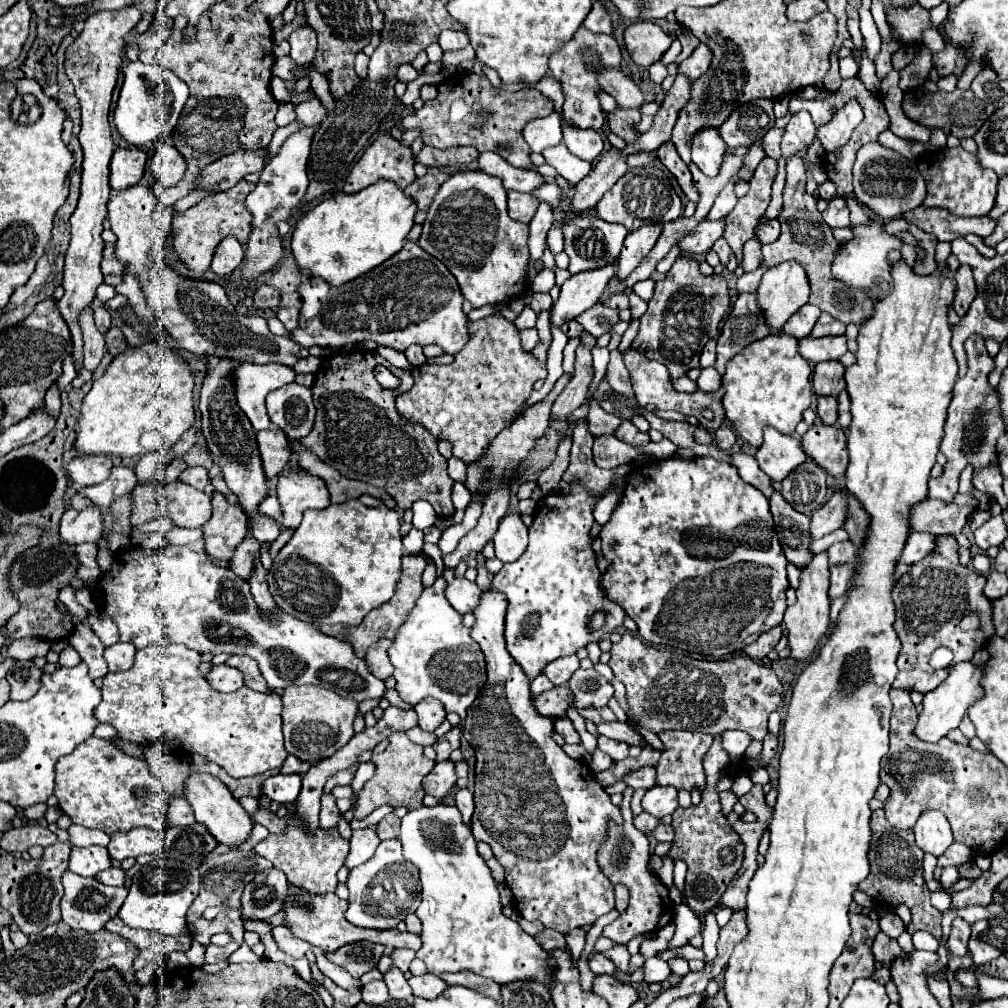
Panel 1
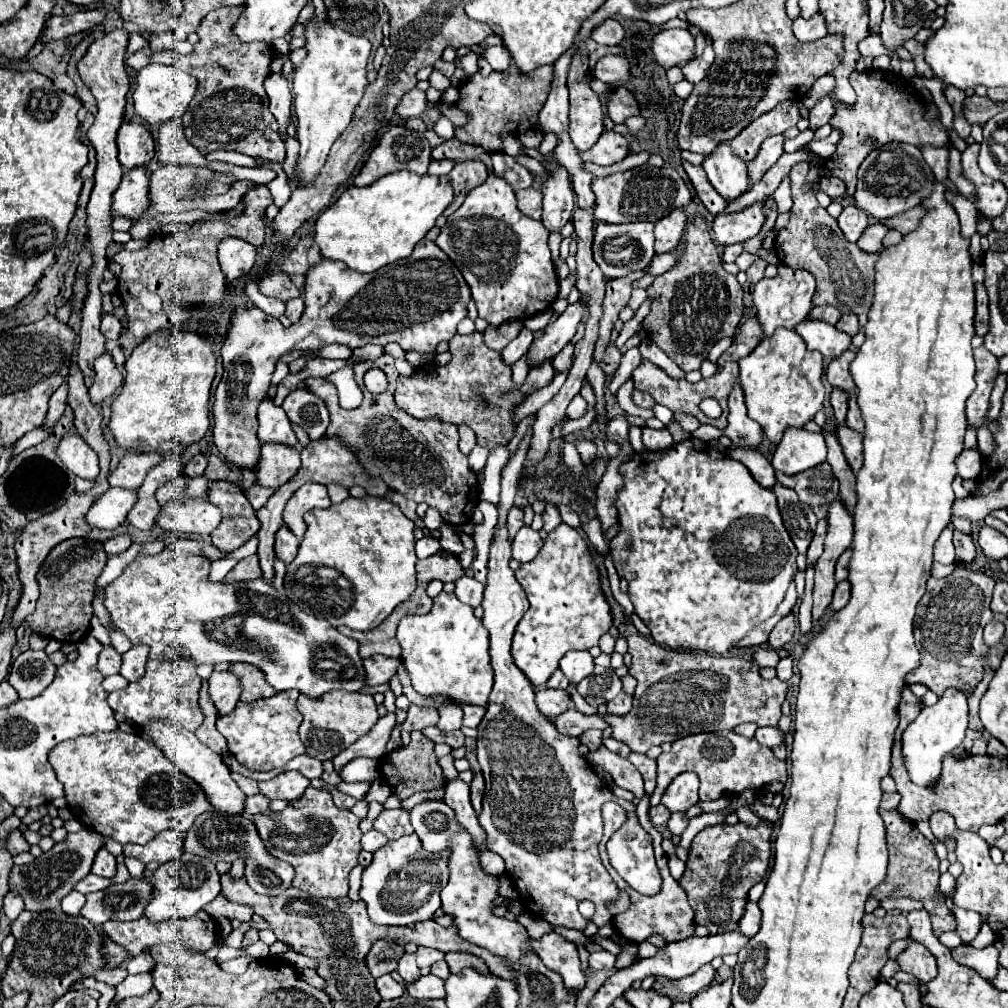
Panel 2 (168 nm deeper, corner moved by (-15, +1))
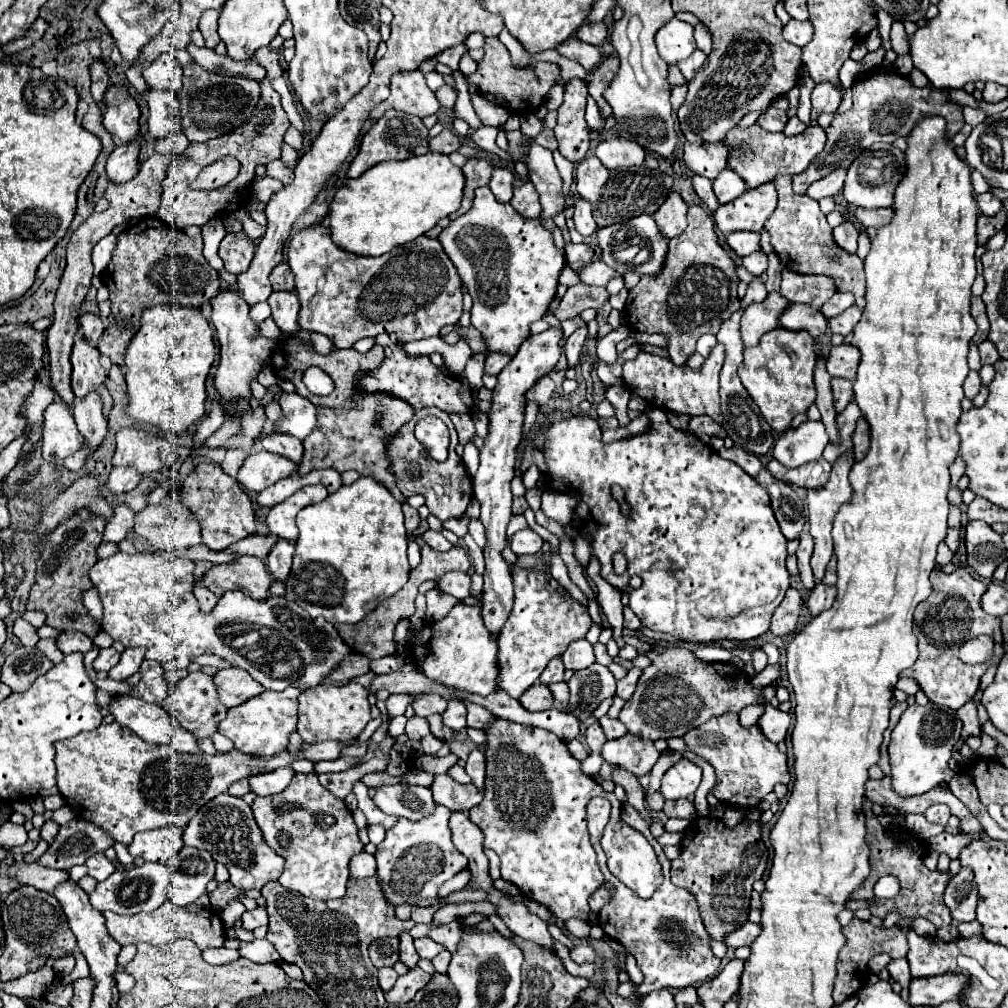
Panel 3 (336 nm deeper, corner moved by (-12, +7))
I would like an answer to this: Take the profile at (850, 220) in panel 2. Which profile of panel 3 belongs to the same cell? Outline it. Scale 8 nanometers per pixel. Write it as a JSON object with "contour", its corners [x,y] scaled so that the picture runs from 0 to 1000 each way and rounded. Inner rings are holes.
{"contour":[[[838,217],[834,223],[830,223],[826,227],[826,235],[830,237],[830,243],[836,245],[838,249],[842,249],[842,251],[850,249],[850,235],[852,235],[852,231],[850,231],[848,223],[842,217]]]}

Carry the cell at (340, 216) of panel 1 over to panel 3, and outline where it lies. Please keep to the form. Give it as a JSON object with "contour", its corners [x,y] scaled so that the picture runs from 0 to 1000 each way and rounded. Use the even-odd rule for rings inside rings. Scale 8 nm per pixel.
{"contour":[[[426,150],[420,156],[376,162],[366,170],[362,170],[362,174],[358,174],[356,178],[346,178],[330,193],[330,199],[324,211],[328,239],[336,247],[356,255],[376,255],[380,251],[386,251],[388,247],[424,231],[428,225],[434,223],[438,215],[443,215],[445,211],[453,209],[459,195],[459,184],[461,184],[461,178],[457,174],[457,168],[451,166],[445,160],[445,156],[439,152]]]}

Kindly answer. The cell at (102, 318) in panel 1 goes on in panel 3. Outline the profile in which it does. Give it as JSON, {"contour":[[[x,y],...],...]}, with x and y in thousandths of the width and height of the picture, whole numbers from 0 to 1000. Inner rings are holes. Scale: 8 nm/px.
{"contour":[[[84,311],[78,314],[78,328],[84,332],[84,336],[90,336],[92,340],[96,340],[104,328],[104,320],[98,313]]]}

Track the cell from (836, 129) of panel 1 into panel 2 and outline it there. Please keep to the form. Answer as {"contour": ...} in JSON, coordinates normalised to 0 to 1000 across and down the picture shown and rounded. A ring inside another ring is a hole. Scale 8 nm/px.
{"contour":[[[827,128],[819,138],[808,138],[808,140],[804,140],[798,148],[800,148],[802,152],[810,154],[812,158],[821,158],[821,156],[825,156],[825,152],[829,150],[831,140],[833,140],[833,130]]]}

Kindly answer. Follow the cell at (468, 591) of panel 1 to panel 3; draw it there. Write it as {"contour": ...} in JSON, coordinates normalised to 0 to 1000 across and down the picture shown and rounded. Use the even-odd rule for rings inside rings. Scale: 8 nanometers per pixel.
{"contour":[[[447,566],[445,570],[439,570],[439,572],[434,576],[434,582],[439,584],[443,590],[453,592],[455,596],[467,592],[467,572],[465,572],[463,568]]]}

